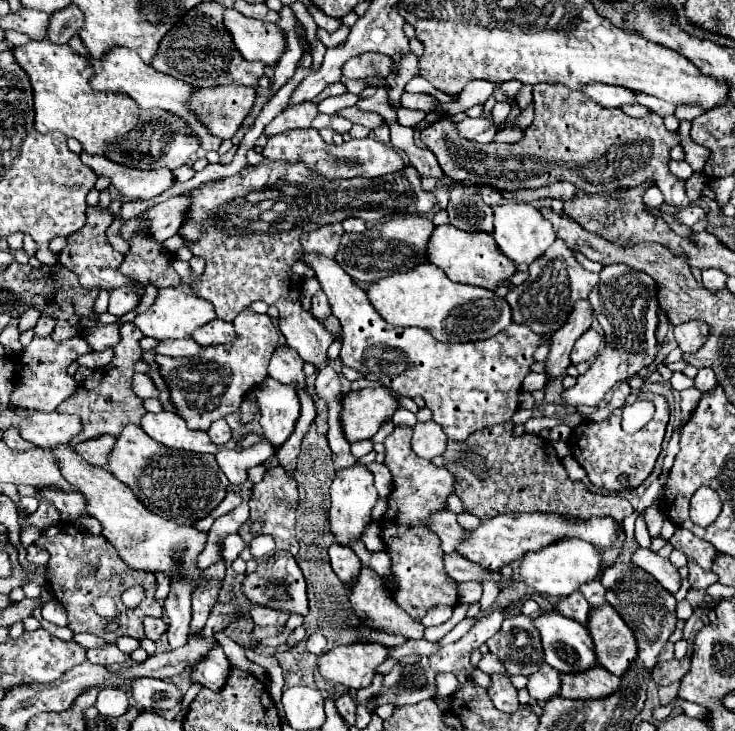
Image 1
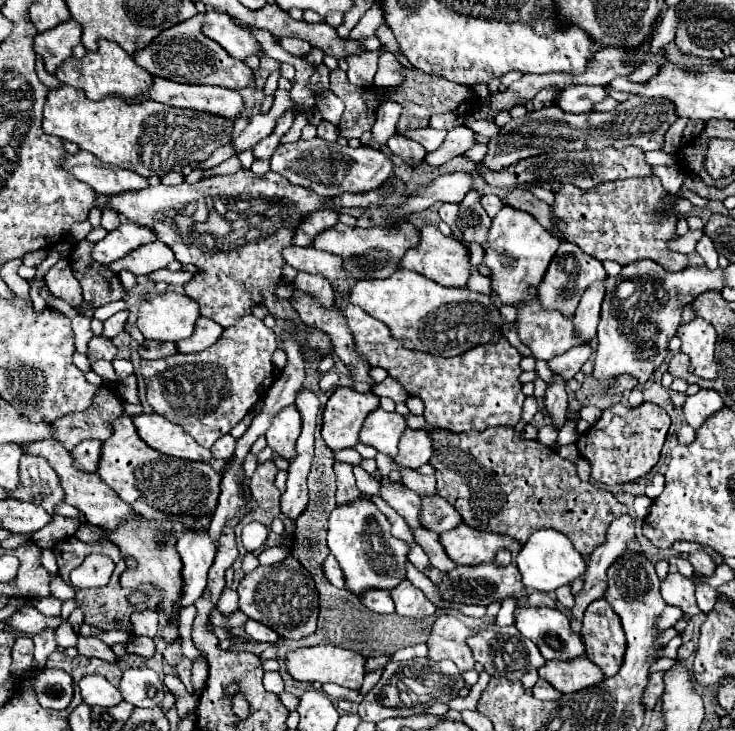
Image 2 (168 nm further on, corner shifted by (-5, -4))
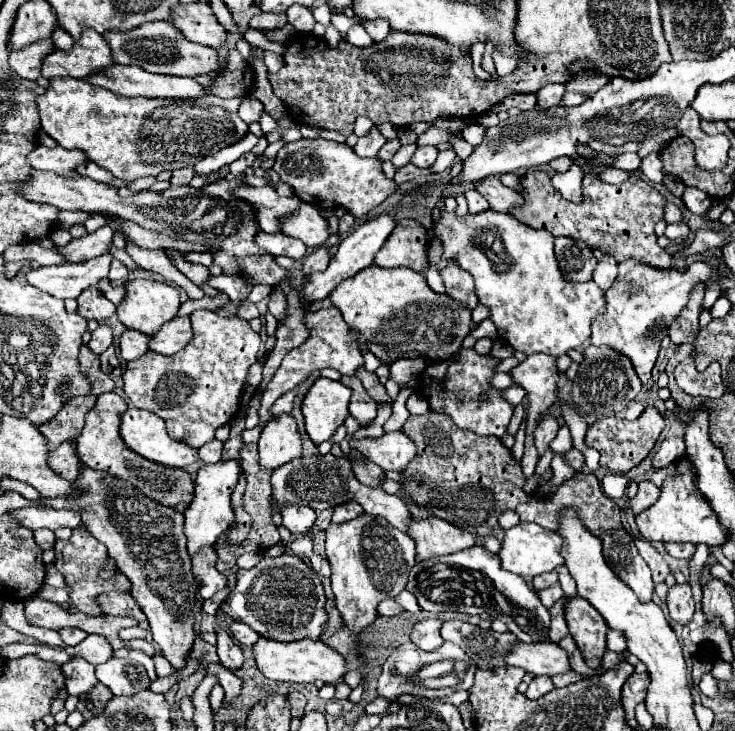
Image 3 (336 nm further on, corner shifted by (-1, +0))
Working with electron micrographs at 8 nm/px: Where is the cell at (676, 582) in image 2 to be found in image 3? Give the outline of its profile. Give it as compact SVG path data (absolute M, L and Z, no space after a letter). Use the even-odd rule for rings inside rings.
M682 584L682 586L672 586L668 590L668 598L666 598L666 606L668 606L668 616L682 624L682 626L688 626L690 620L692 620L692 614L696 610L696 604L694 604L694 598L692 598L692 590L688 584Z

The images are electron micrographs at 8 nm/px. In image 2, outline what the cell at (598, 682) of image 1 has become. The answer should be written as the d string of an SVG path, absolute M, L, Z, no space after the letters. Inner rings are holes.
M578 658L578 662L546 662L538 674L562 694L572 694L588 686L596 686L606 678L604 672L588 658Z

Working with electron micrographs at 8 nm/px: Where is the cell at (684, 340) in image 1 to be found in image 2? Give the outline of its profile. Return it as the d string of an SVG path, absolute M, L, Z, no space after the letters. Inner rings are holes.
M694 318L688 324L682 324L678 328L678 338L682 340L682 352L690 356L692 360L692 372L714 380L716 378L716 362L714 362L714 342L716 332L714 328L702 320Z

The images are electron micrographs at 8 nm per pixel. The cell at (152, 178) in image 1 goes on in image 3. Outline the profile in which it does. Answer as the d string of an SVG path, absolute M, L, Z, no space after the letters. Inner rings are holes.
M36 144L36 150L28 152L28 164L36 170L50 170L62 176L78 176L74 170L88 158L84 154L78 154L76 150L66 148L46 148L42 144Z

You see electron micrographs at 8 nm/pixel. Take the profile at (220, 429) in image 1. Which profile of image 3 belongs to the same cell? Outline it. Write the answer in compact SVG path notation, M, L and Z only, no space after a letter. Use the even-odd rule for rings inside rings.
M212 440L212 442L208 442L208 444L204 444L204 446L200 446L198 448L198 456L200 456L200 460L204 462L204 464L214 464L214 462L218 462L220 458L222 458L222 442L218 442L218 440Z

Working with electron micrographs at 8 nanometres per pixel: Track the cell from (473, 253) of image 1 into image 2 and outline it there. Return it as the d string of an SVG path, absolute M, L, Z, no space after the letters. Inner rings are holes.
M422 226L420 232L422 232L422 242L414 250L406 252L406 258L402 260L402 268L428 276L430 280L434 280L442 286L466 286L468 278L472 274L470 250L456 238L444 236L436 226Z

